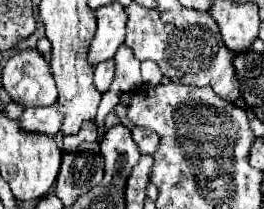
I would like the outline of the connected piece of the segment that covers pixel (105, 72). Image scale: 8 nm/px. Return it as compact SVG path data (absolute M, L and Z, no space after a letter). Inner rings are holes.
M107 60L103 64L97 64L95 66L95 76L93 76L93 84L95 88L105 94L111 86L111 80L113 80L113 72L115 72L115 62L113 60Z

